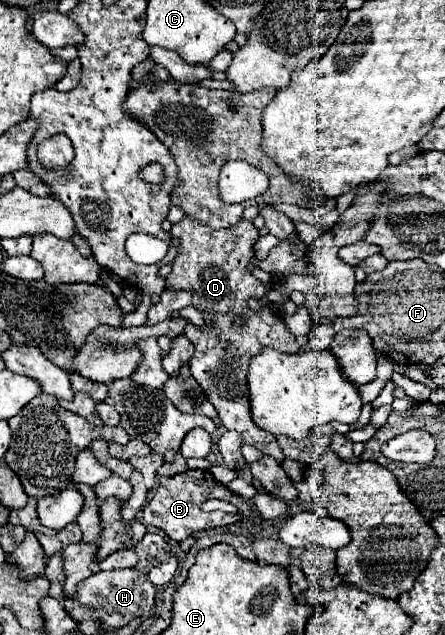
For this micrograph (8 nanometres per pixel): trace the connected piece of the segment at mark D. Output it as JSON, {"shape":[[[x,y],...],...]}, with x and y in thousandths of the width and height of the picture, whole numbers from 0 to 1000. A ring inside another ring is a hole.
{"shape":[[[416,340],[402,353],[384,359],[384,372],[402,381],[402,400],[384,416],[384,431],[371,438],[371,454],[393,460],[429,460],[429,479],[452,488],[461,504],[456,513],[438,513],[434,507],[420,507],[416,513],[416,529],[438,545],[438,557],[425,567],[429,592],[456,611],[465,630],[483,639],[488,658],[506,674],[533,677],[551,699],[564,699],[591,715],[604,715],[618,724],[636,728],[640,718],[618,687],[573,671],[573,665],[564,661],[555,583],[564,561],[596,545],[618,545],[636,557],[663,557],[672,554],[672,545],[663,539],[663,529],[649,523],[640,504],[604,482],[587,482],[587,488],[578,491],[560,485],[564,469],[582,472],[604,460],[604,447],[591,447],[560,425],[560,409],[573,403],[569,384],[578,381],[582,365],[555,346],[537,346],[537,353],[506,362],[474,362],[443,346]],[[533,504],[546,504],[546,510],[533,510]]]}

